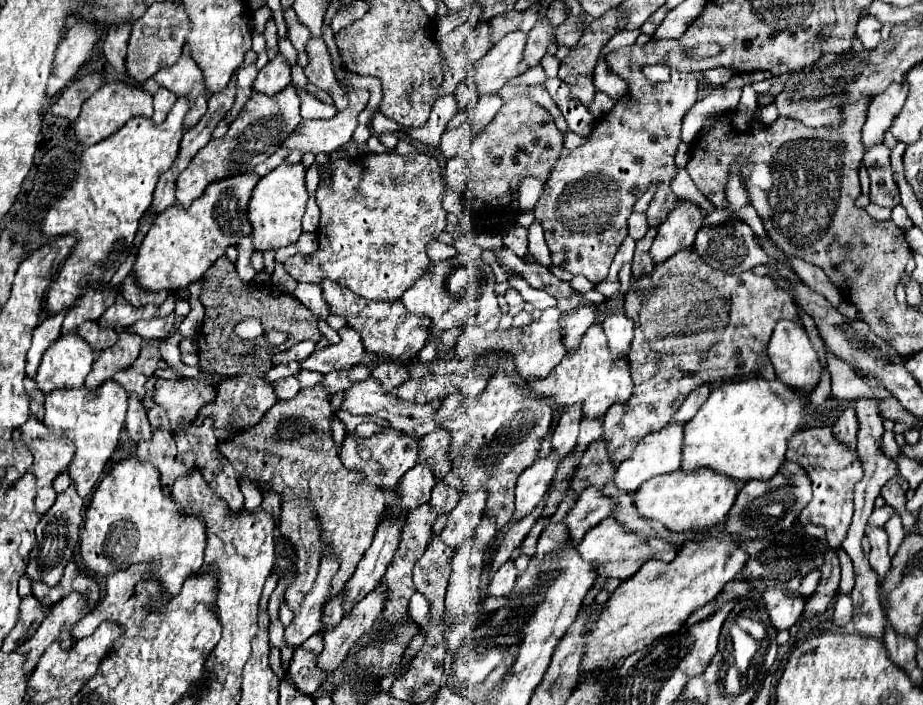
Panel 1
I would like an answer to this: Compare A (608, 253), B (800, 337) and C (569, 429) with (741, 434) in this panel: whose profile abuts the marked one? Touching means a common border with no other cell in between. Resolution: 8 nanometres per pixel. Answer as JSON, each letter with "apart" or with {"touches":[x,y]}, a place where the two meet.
{"A":"apart","B":{"touches":[790,387]},"C":"apart"}

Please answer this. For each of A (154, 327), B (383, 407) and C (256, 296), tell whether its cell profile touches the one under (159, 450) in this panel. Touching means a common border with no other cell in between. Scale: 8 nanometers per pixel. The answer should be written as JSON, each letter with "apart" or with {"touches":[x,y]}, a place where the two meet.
{"A":"apart","B":"apart","C":"apart"}

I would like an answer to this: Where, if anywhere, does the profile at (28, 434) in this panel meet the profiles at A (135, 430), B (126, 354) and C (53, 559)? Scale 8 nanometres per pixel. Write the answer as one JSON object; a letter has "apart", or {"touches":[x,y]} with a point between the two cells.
{"A":"apart","B":"apart","C":{"touches":[54,492]}}

